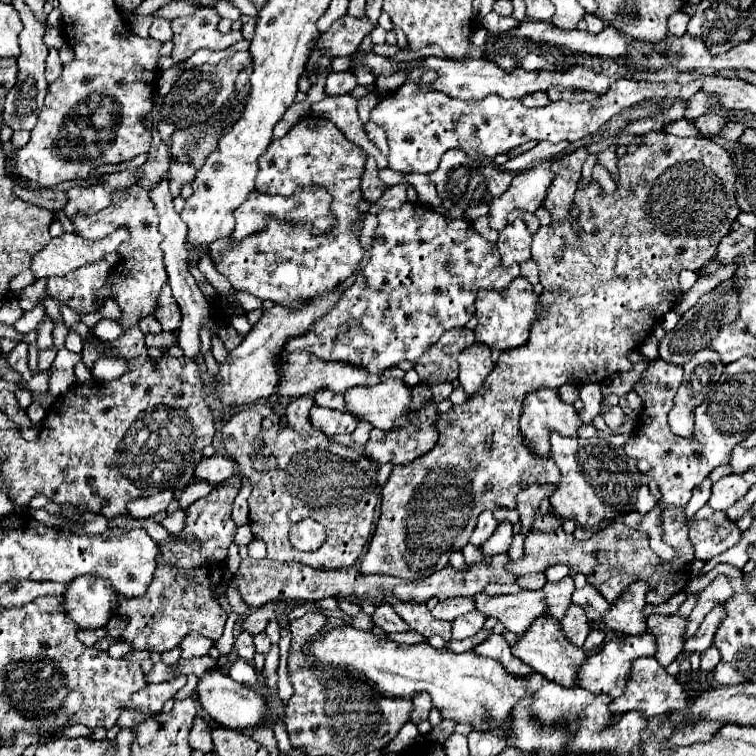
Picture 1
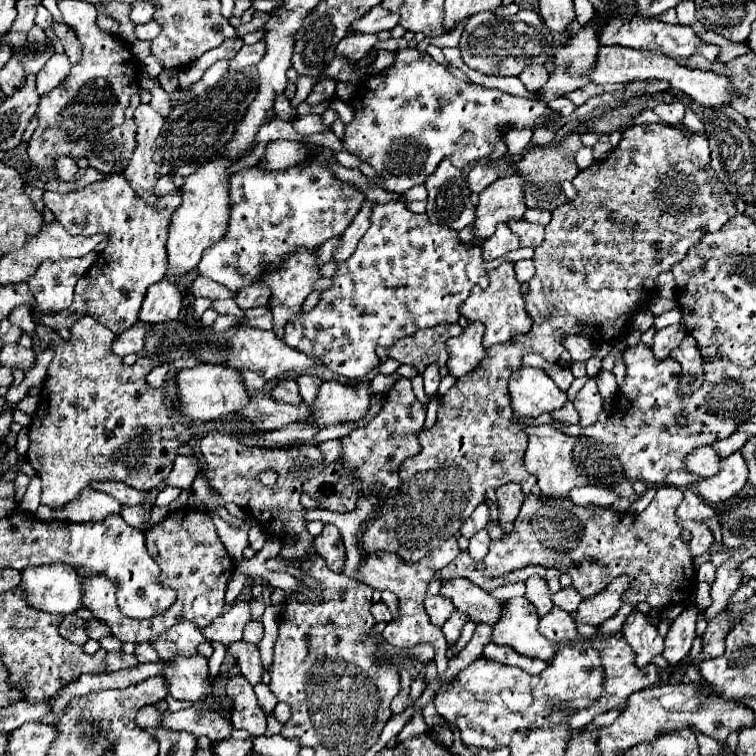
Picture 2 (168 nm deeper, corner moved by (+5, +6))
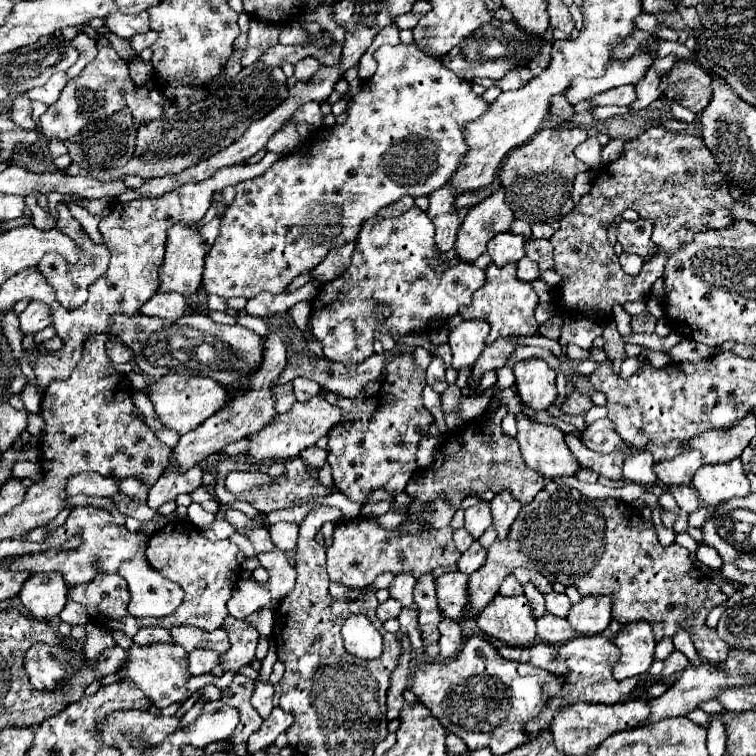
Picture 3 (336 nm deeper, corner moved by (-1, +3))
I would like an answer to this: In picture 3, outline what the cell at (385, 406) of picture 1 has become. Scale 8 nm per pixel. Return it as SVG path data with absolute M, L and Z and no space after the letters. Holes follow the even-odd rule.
M317 394L307 402L295 402L295 406L289 412L279 414L277 420L273 420L267 428L249 436L251 440L249 454L255 456L257 460L269 460L269 458L291 460L299 452L303 452L307 446L313 446L321 436L325 436L341 420L343 420L341 408L337 408L335 404L329 404L323 394Z

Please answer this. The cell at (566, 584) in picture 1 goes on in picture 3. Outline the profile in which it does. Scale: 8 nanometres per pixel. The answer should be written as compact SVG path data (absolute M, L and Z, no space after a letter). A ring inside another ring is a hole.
M525 584L523 590L525 590L525 596L527 596L529 602L531 602L533 616L539 618L541 614L545 614L545 612L547 612L547 610L545 610L545 596L543 596L543 594L533 586L533 584Z

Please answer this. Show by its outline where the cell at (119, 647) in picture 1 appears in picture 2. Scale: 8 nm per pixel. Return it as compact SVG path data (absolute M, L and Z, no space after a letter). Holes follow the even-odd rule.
M89 619L89 621L85 623L85 629L87 629L87 635L89 635L91 639L95 639L95 641L101 641L105 635L111 633L111 629L109 629L103 621L99 621L99 619Z

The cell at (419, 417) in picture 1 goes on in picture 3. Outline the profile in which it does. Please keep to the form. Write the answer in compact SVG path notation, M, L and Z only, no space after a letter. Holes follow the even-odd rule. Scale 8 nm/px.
M405 352L395 356L383 368L379 380L363 388L361 396L353 400L327 392L325 388L321 390L331 404L337 404L343 410L345 422L353 416L359 416L349 430L335 426L329 432L327 444L327 462L331 464L335 486L351 502L367 504L369 496L379 488L387 490L389 494L401 494L409 478L415 474L419 440L427 434L429 424L433 422L433 414L421 402L423 386L425 370L417 368L411 360L411 354Z

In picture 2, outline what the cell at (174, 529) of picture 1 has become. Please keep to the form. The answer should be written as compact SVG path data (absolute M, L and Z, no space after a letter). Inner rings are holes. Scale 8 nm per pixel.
M123 505L121 507L121 517L133 525L133 527L143 527L143 523L147 523L149 519L149 511L145 511L143 507L135 505L135 507L129 507L129 505Z

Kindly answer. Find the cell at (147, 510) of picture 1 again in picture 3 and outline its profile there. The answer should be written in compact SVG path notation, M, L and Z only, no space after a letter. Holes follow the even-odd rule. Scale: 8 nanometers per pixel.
M81 472L67 482L67 494L85 496L115 496L119 494L119 482L115 478L105 478L93 472Z

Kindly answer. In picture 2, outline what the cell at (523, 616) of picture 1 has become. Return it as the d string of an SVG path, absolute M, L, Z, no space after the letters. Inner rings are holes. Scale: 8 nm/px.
M463 577L445 581L439 593L441 597L447 597L455 605L455 609L465 613L467 619L473 623L493 625L495 621L499 621L501 603L495 597L491 597L487 591L479 589L475 583Z

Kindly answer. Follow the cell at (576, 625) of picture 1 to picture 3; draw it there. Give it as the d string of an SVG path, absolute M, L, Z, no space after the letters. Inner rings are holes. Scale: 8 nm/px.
M545 614L537 618L537 636L547 644L565 644L577 636L573 628L569 628L567 618L559 618L555 614Z

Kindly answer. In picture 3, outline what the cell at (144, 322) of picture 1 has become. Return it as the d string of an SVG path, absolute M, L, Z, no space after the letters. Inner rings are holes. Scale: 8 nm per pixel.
M109 338L107 354L109 354L109 358L111 358L115 364L133 362L133 352L129 352L129 348L125 348L125 344L121 344L119 340L113 340L113 338Z

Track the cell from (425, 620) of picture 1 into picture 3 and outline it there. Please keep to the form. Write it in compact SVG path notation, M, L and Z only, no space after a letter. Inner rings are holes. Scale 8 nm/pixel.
M355 518L351 522L339 522L333 532L333 542L327 548L327 574L331 582L339 582L347 588L365 588L375 582L379 574L391 572L397 574L413 574L419 580L425 572L431 572L439 566L455 566L461 552L453 544L453 530L445 526L441 530L425 528L415 536L399 534L399 530L383 530L375 520Z

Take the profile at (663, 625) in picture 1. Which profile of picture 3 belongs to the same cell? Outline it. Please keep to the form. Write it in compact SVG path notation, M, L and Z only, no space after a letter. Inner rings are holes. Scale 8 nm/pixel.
M635 620L627 624L615 638L615 644L621 650L621 658L613 668L617 680L639 676L651 668L655 654L655 638L649 622Z

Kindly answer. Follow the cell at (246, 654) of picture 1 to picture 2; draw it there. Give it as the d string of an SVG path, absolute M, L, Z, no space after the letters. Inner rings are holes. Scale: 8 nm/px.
M235 641L229 645L229 653L239 661L239 669L251 685L261 683L263 663L259 659L259 649L245 641Z

